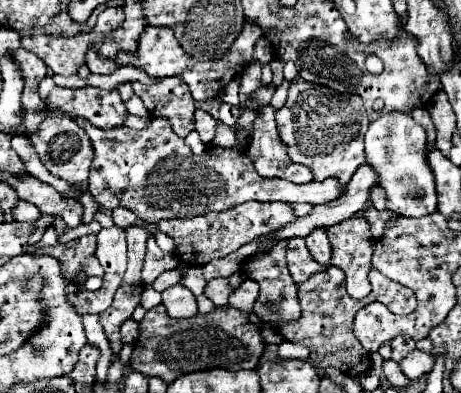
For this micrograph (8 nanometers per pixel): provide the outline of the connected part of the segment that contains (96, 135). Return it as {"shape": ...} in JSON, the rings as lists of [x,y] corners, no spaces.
{"shape":[[[71,115],[87,133],[95,149],[95,159],[89,173],[89,191],[93,199],[105,207],[127,207],[133,213],[137,213],[139,219],[147,223],[157,223],[161,219],[173,219],[173,217],[197,217],[205,215],[209,211],[223,211],[231,209],[245,201],[283,201],[283,203],[327,203],[345,191],[345,185],[341,185],[335,177],[329,177],[329,181],[309,181],[305,185],[293,185],[291,181],[281,181],[279,177],[265,179],[257,177],[257,171],[253,169],[253,163],[243,151],[237,149],[225,149],[225,147],[207,147],[203,155],[193,155],[191,149],[183,143],[177,133],[173,133],[169,121],[165,117],[151,117],[149,125],[145,129],[129,129],[129,127],[117,127],[117,129],[97,129],[89,125],[85,119]]]}

